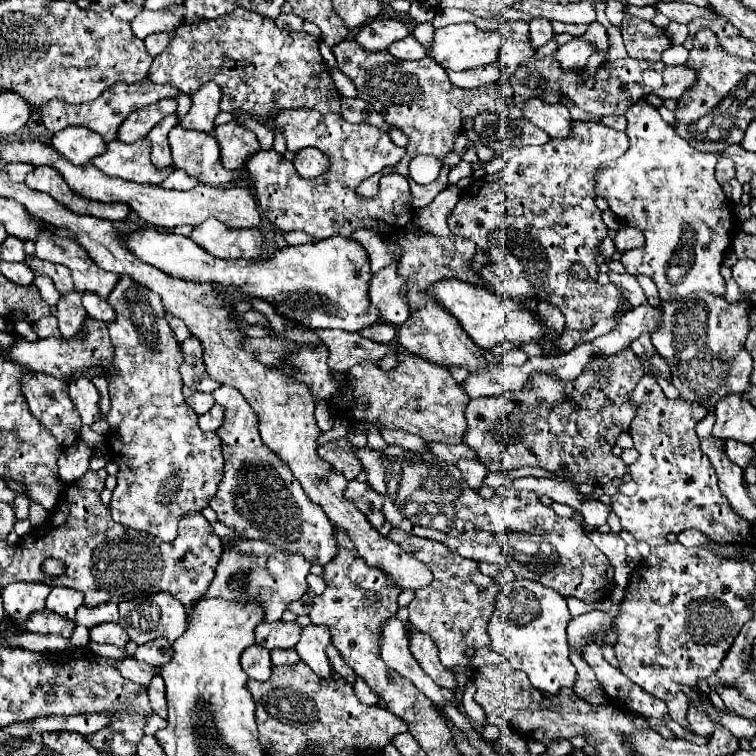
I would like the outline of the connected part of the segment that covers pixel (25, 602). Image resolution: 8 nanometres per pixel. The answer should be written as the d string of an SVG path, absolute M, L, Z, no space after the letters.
M13 582L11 586L1 588L1 598L5 606L5 616L13 618L15 622L27 620L27 616L35 610L45 608L47 594L51 586L47 584L33 584L33 582Z

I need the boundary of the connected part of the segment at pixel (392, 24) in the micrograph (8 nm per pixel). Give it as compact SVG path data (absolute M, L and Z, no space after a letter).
M375 18L373 22L365 24L359 30L355 40L365 50L377 52L377 50L387 50L391 42L401 40L405 36L409 36L409 28L401 20L395 20L395 18Z

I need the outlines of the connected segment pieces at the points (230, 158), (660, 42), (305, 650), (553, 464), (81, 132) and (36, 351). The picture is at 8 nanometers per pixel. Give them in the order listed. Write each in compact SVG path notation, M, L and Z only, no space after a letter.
M235 122L225 124L225 126L217 126L215 138L221 146L221 164L227 170L245 168L247 160L261 148L257 136L251 130L239 126Z
M625 16L621 24L621 34L623 34L623 44L627 48L627 54L631 58L659 61L662 53L671 46L671 42L661 28L641 18Z
M311 624L301 630L301 640L295 644L295 652L317 676L329 678L333 674L333 666L325 652L329 644L331 644L331 634L327 626Z
M627 348L611 358L595 358L575 380L533 374L519 392L475 398L467 404L467 432L463 442L471 446L485 462L501 462L499 472L521 466L539 466L561 478L573 478L575 484L593 484L601 488L613 478L625 474L625 462L611 454L615 438L627 432L637 414L631 402L631 390L643 376L643 366Z
M69 126L53 134L51 146L75 166L93 160L97 154L103 154L105 150L105 142L99 138L99 134L85 126Z
M87 318L85 332L87 332L85 342L79 342L79 340L65 342L63 338L45 338L45 340L35 340L35 342L19 340L19 342L15 342L15 346L11 346L11 350L7 350L7 358L11 358L11 362L19 362L25 368L31 368L31 370L43 372L43 374L51 374L65 382L75 380L79 376L85 376L85 378L105 376L111 366L111 352L113 352L113 346L111 346L109 334L107 334L107 326L103 322Z

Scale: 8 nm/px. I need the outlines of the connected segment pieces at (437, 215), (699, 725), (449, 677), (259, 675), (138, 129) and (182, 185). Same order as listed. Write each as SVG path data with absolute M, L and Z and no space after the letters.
M449 186L447 190L443 190L429 206L419 210L419 224L431 234L451 236L451 232L447 228L447 216L455 208L459 194L461 194L461 190L457 186Z
M691 704L687 718L689 718L689 726L691 726L693 734L703 734L703 736L711 736L713 734L715 726L713 726L711 718L707 718L707 714L703 714L703 710L699 710L699 706Z
M407 630L407 636L411 638L411 654L415 656L415 660L419 662L419 666L443 688L449 688L449 690L457 690L457 684L455 684L455 674L445 668L441 662L439 662L439 654L437 654L437 646L435 642L423 634L423 632L413 632L413 630Z
M257 644L249 646L249 648L241 654L241 666L243 666L245 674L247 674L251 680L265 682L267 678L271 678L269 650L263 650L263 648L257 646Z
M159 100L151 106L143 106L135 110L119 128L119 140L121 142L137 142L143 140L149 130L161 122L165 116L177 112L177 102L175 100Z
M175 169L170 176L160 184L163 188L177 189L177 190L189 190L197 186L199 182L189 176L183 169Z

